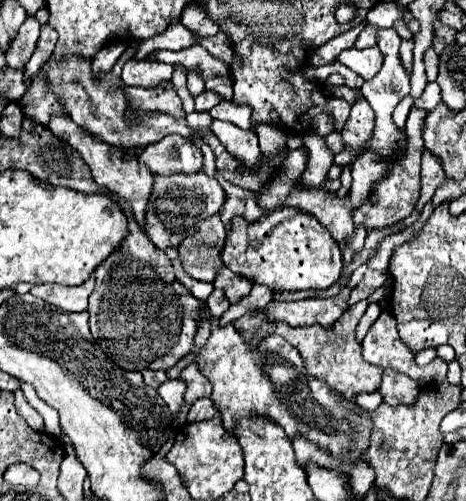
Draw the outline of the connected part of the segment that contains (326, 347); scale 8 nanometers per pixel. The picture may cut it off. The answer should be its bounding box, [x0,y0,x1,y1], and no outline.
[235,300,381,400]

